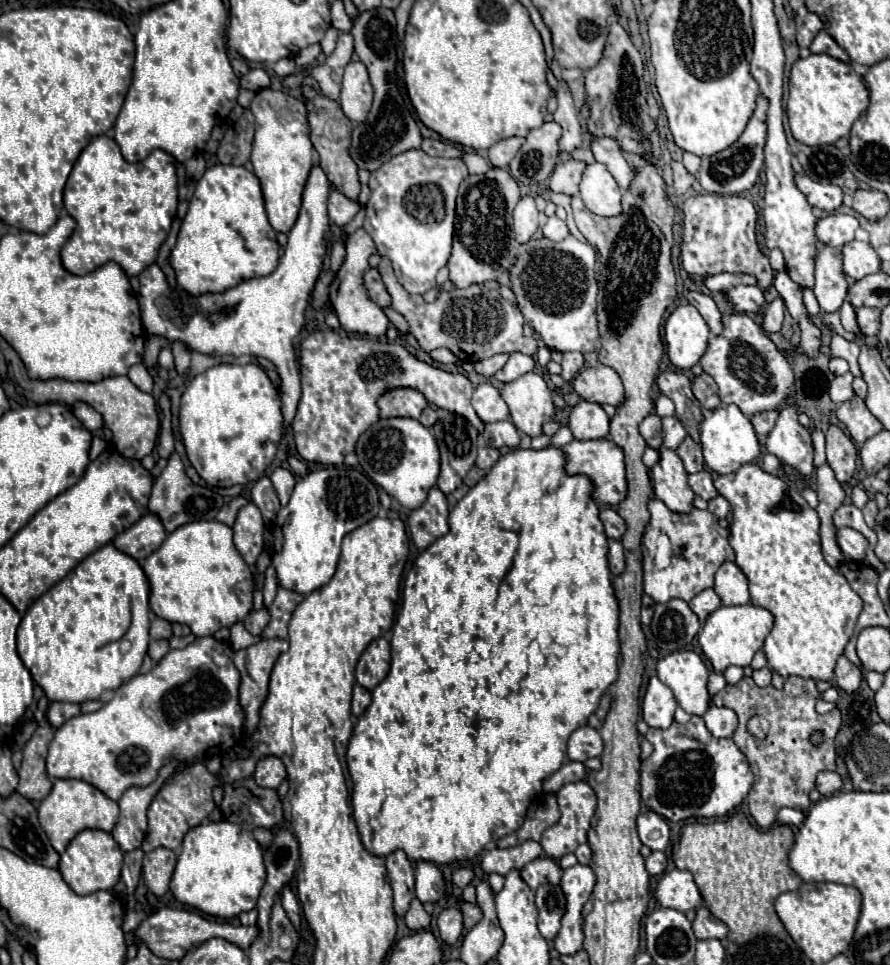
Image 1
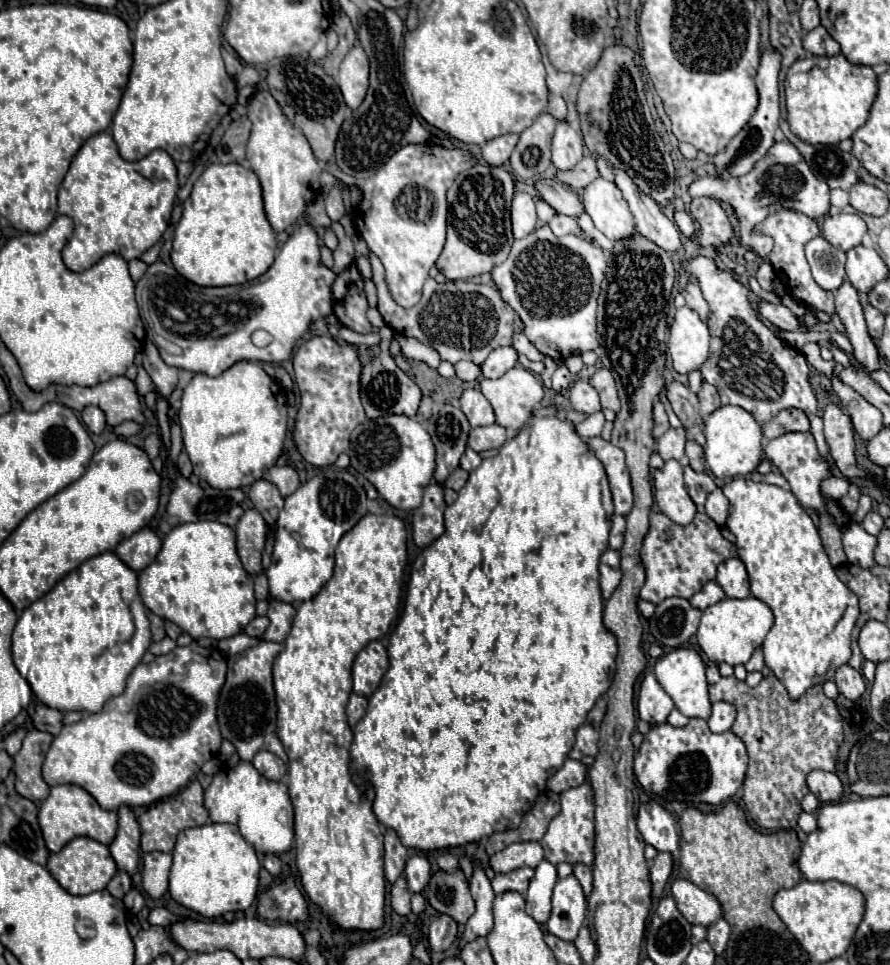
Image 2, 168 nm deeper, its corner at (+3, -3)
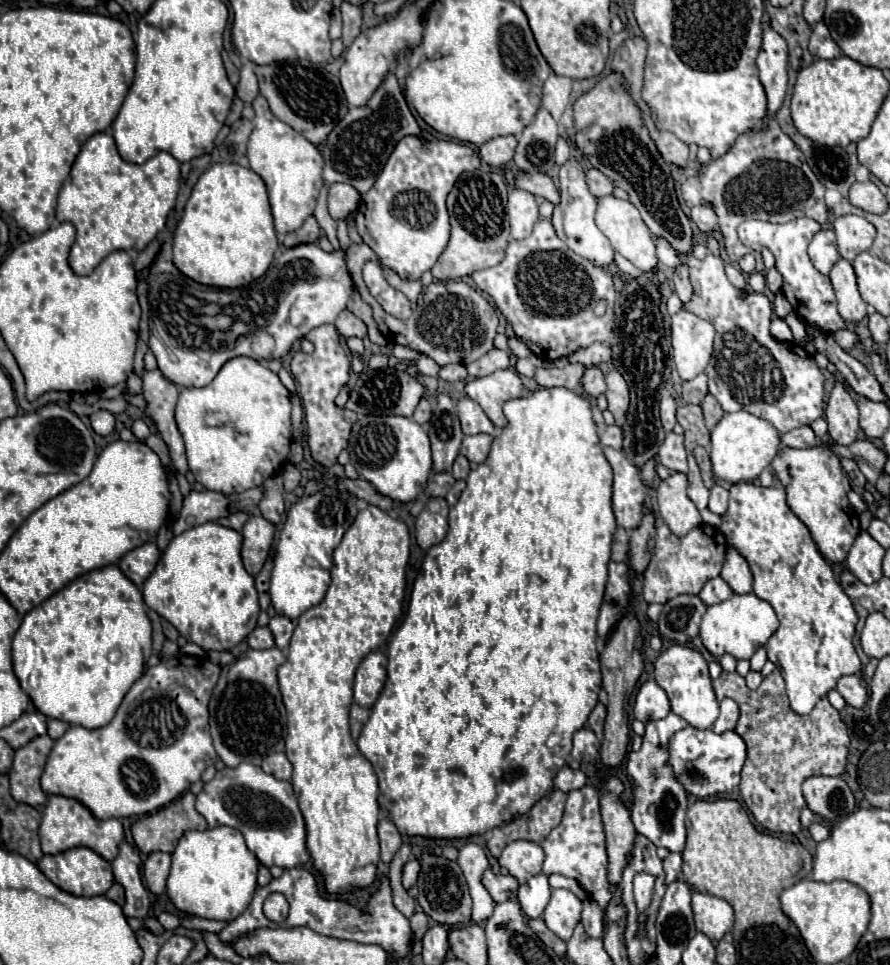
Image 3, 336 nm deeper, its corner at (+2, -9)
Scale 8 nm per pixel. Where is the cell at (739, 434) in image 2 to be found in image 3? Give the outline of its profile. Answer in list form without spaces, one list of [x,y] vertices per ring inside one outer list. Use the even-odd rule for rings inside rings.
[[[740,410],[732,414],[724,414],[722,420],[712,430],[712,446],[710,446],[710,460],[714,476],[736,484],[736,482],[752,482],[760,476],[760,472],[770,466],[772,458],[780,448],[780,436],[772,424],[766,420]]]

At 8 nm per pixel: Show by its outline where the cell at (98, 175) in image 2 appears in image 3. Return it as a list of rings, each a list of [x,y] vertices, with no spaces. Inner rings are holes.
[[[108,132],[90,136],[72,166],[68,180],[58,194],[56,218],[72,222],[76,228],[76,242],[70,250],[70,268],[80,274],[92,270],[116,250],[142,252],[160,230],[176,204],[180,188],[180,162],[168,152],[158,152],[142,166],[124,162],[116,150],[114,138]],[[96,216],[100,216],[96,220]]]

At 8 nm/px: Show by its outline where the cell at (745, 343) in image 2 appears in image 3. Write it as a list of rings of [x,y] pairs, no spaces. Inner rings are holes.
[[[652,236],[656,246],[658,260],[668,268],[678,268],[678,264],[686,264],[690,268],[690,282],[694,286],[694,296],[684,308],[704,320],[708,320],[716,328],[714,340],[714,354],[706,368],[710,392],[718,398],[724,412],[738,412],[746,410],[758,418],[768,420],[780,434],[794,430],[804,424],[812,424],[824,414],[824,376],[818,370],[812,354],[804,350],[804,346],[796,342],[778,342],[770,336],[770,318],[772,318],[772,304],[764,294],[756,292],[740,292],[732,286],[724,272],[724,260],[718,256],[708,254],[704,260],[690,256],[678,256],[662,236]]]

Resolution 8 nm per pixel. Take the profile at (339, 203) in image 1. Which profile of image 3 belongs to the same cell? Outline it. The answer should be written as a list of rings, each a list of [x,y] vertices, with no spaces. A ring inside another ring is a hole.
[[[332,184],[328,190],[328,212],[334,220],[344,220],[350,212],[356,212],[360,194],[352,184]]]

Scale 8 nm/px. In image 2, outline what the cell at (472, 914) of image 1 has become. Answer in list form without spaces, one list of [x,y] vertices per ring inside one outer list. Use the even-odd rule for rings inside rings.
[[[461,868],[453,872],[433,872],[423,892],[427,902],[437,912],[451,916],[459,924],[465,924],[475,910],[473,898],[469,894],[469,884]]]

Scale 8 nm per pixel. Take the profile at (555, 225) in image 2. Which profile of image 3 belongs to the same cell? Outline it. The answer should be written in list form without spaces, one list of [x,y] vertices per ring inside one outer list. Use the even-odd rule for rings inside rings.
[[[568,158],[562,166],[560,166],[560,196],[562,202],[554,208],[554,216],[552,216],[552,224],[556,234],[564,234],[564,242],[582,258],[592,260],[598,266],[610,266],[614,260],[614,250],[608,242],[608,238],[598,230],[596,222],[594,222],[594,212],[596,212],[596,198],[588,192],[588,186],[584,182],[584,168],[576,158]]]

